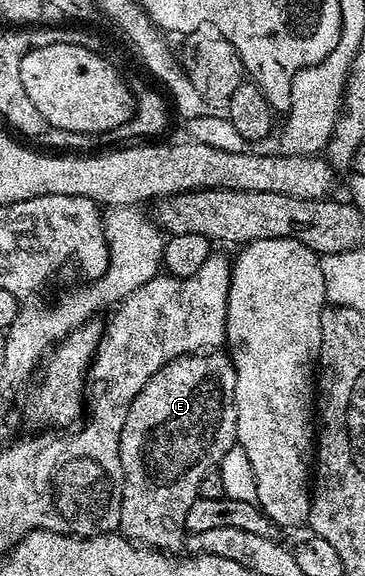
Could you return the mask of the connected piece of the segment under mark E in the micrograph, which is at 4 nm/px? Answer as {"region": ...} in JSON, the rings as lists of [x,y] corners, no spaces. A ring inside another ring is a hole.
{"region":[[[221,350],[180,356],[167,362],[135,394],[119,438],[119,462],[123,466],[120,535],[146,548],[177,550],[185,543],[185,519],[191,502],[199,495],[201,480],[220,465],[223,454],[237,444],[235,370]]]}

